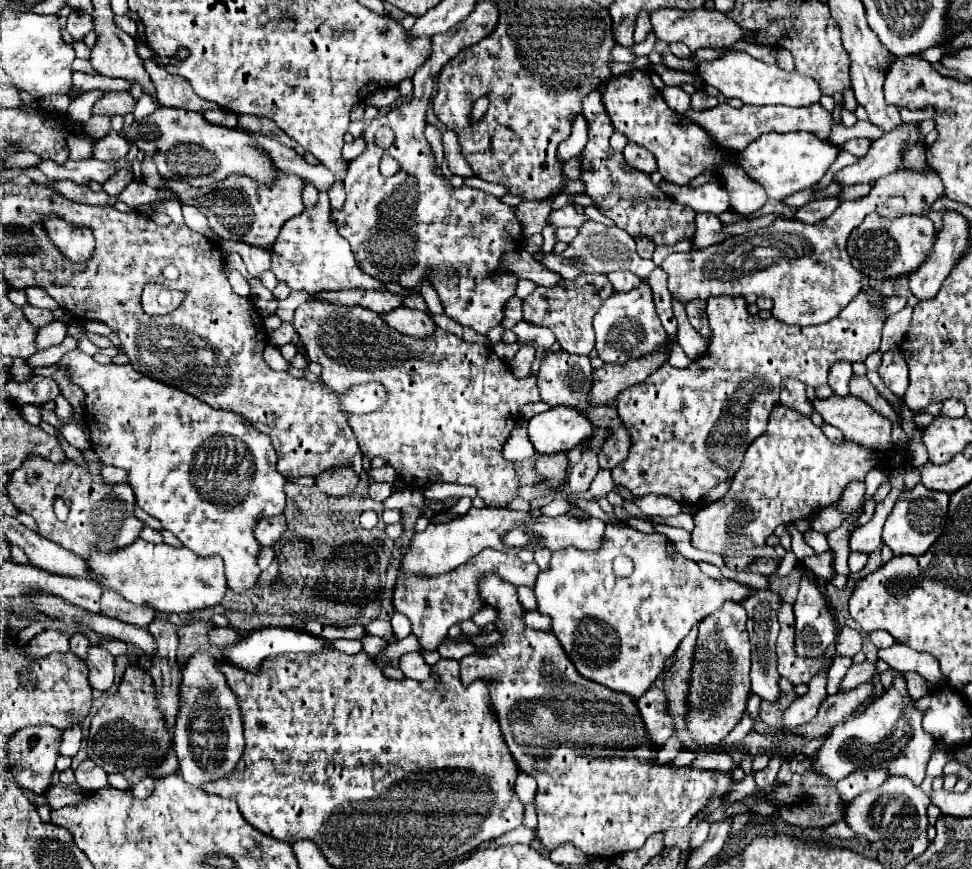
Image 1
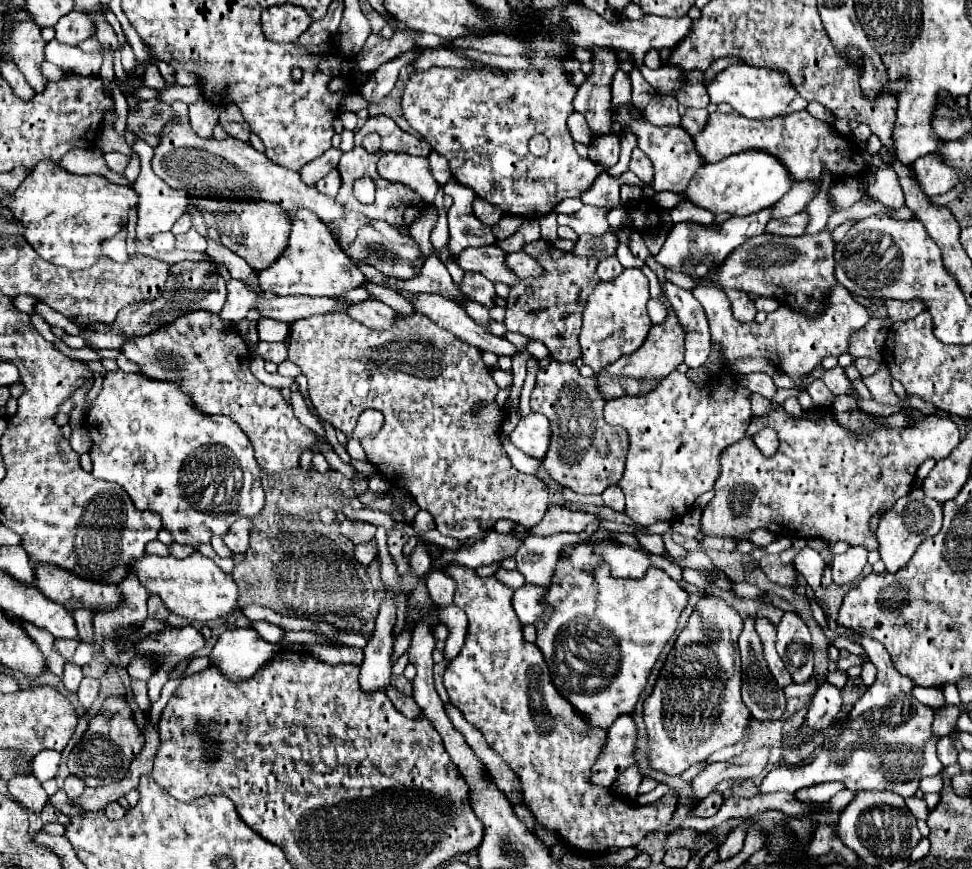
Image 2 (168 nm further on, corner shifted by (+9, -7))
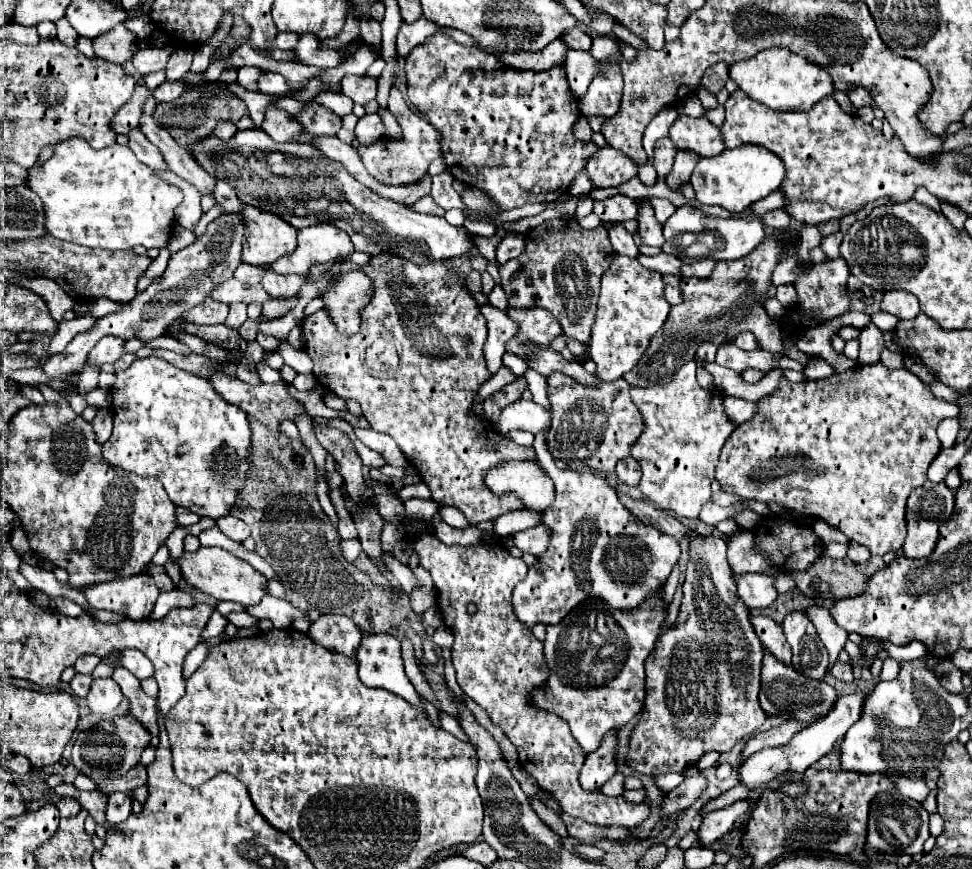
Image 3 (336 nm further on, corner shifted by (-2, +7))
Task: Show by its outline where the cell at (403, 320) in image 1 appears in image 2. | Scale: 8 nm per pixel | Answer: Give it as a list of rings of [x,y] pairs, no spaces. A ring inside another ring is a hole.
[[[378,300],[356,302],[350,306],[348,314],[372,330],[388,330],[398,320],[398,314],[390,306]]]

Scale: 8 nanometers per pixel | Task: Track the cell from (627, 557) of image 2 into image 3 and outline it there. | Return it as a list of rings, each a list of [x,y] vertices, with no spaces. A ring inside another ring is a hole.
[[[547,432],[535,436],[533,448],[539,458],[539,464],[545,468],[545,472],[551,476],[555,484],[555,500],[543,512],[543,524],[551,532],[549,534],[551,542],[545,554],[537,556],[535,564],[529,566],[527,578],[521,580],[513,590],[513,610],[517,620],[521,620],[529,628],[539,622],[545,626],[559,624],[577,604],[589,598],[599,598],[617,610],[633,610],[641,606],[651,594],[655,594],[667,582],[673,566],[679,562],[677,540],[673,536],[659,532],[655,526],[641,524],[619,502],[615,490],[599,474],[591,470],[569,470],[569,468],[559,470],[549,450],[545,448],[545,434]]]

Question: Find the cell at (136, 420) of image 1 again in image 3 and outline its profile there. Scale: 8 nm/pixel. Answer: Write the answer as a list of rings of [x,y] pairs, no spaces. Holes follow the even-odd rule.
[[[157,356],[139,358],[131,368],[117,372],[111,396],[115,426],[111,438],[103,444],[105,460],[109,460],[109,464],[129,468],[139,476],[157,478],[175,506],[183,506],[213,520],[227,516],[247,480],[251,438],[247,414],[241,412],[239,406],[223,400],[223,396],[219,396],[205,378],[179,370]]]

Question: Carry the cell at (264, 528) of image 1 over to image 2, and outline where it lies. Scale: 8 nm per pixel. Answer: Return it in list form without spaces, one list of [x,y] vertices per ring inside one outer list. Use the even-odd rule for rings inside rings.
[[[238,518],[228,534],[224,536],[224,544],[234,552],[234,554],[246,554],[250,546],[250,532],[252,532],[252,520],[250,518]]]

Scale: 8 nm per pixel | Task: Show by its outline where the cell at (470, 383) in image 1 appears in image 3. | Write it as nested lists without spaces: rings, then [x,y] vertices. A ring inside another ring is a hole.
[[[393,252],[371,256],[371,260],[363,264],[363,272],[373,280],[375,296],[369,306],[361,310],[363,324],[357,334],[341,336],[333,328],[333,322],[325,310],[315,312],[301,324],[305,352],[315,364],[315,378],[331,394],[337,394],[343,400],[357,400],[363,416],[371,422],[371,428],[389,434],[397,442],[411,466],[419,472],[421,480],[429,486],[433,500],[443,506],[459,508],[471,526],[515,510],[517,500],[513,500],[513,496],[499,498],[485,488],[485,472],[503,460],[537,460],[537,456],[531,446],[525,450],[525,446],[517,446],[499,432],[493,432],[491,424],[479,422],[471,410],[475,392],[485,380],[489,380],[483,356],[487,326],[463,280],[455,276],[441,260],[415,264],[413,260],[403,260]],[[467,336],[471,338],[469,346],[465,346]]]

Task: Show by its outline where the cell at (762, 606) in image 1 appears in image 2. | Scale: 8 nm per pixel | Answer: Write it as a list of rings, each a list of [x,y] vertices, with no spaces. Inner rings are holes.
[[[746,616],[744,618],[744,630],[738,638],[738,646],[742,652],[742,700],[748,706],[752,718],[756,718],[756,720],[780,720],[782,712],[786,708],[786,696],[770,674],[770,668],[768,668],[766,658],[762,654],[762,642],[754,630],[754,624],[756,624],[756,616]]]

